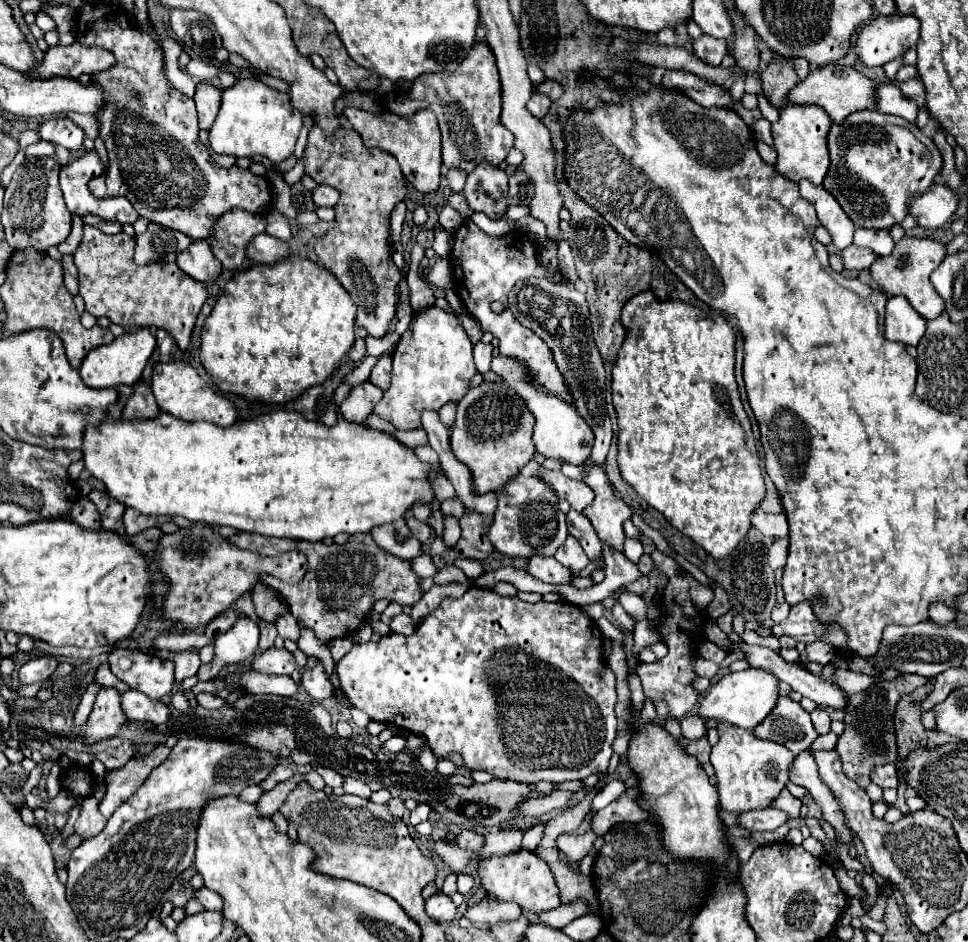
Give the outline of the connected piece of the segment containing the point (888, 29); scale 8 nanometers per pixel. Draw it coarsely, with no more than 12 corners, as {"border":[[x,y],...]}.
{"border":[[879,16],[855,42],[873,68],[919,40],[915,16]]}

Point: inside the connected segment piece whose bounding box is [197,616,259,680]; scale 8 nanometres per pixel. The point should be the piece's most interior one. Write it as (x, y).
(238, 645)

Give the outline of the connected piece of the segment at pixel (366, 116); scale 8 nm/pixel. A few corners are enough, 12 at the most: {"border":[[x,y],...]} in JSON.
{"border":[[343,114],[367,148],[393,154],[419,192],[439,188],[437,116]]}

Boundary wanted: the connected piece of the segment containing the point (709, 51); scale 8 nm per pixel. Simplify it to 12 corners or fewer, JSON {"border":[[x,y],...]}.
{"border":[[701,36],[693,52],[706,63],[718,66],[727,54],[723,40]]}

